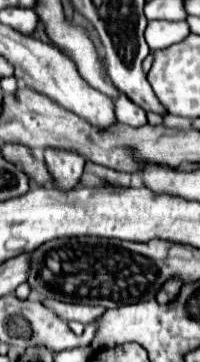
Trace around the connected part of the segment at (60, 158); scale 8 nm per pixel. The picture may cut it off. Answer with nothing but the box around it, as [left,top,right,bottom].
[44,150,86,190]

